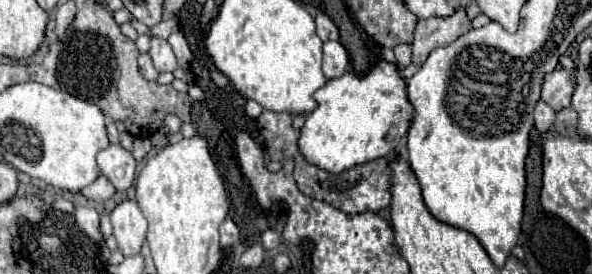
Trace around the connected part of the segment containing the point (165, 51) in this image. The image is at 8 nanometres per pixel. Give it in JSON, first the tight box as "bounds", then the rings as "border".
{"bounds":[150,39,178,71],"border":[[[152,39],[152,47],[150,47],[150,57],[154,61],[154,67],[158,71],[176,71],[178,69],[178,63],[176,63],[176,57],[172,53],[172,47],[168,45],[168,41],[164,39]]]}

